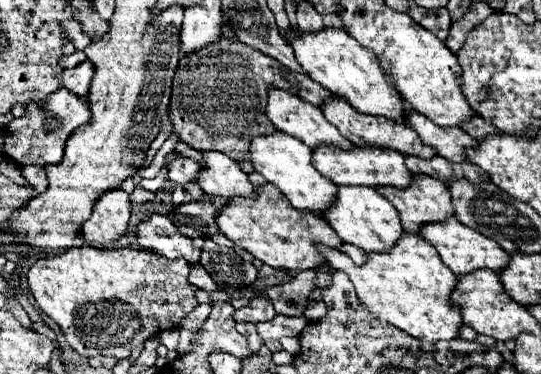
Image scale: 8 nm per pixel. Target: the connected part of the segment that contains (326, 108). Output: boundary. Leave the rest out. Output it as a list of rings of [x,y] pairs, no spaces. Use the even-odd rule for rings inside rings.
[[[334,96],[334,100],[326,100],[326,104],[320,106],[322,114],[326,116],[328,122],[332,122],[340,134],[344,138],[348,138],[352,144],[358,144],[358,146],[380,146],[380,148],[392,148],[392,150],[398,150],[402,154],[412,154],[412,156],[418,156],[418,158],[430,158],[430,156],[436,156],[436,150],[432,146],[426,146],[420,142],[418,134],[404,122],[400,120],[392,120],[392,118],[384,118],[384,116],[370,116],[370,114],[362,114],[362,112],[356,112],[356,108],[352,104],[348,104],[348,100],[340,100],[342,96]]]

